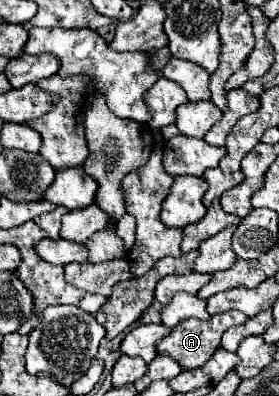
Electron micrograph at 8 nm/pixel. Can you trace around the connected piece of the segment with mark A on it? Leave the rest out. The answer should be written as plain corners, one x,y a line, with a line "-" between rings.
229,310
229,312
221,312
221,314
215,314
211,316
211,320
203,322
203,320
195,320
195,318
187,318
185,322
179,322
175,328
171,328
171,334
167,334
161,342
157,342
157,352
159,354
165,354
165,356
171,356
173,360
177,360
185,370
189,368
199,368
203,366
211,356
213,352
219,348
219,342
221,342
221,336
227,328
231,326
237,326
241,322
245,322
247,316
243,312
237,312
237,310

